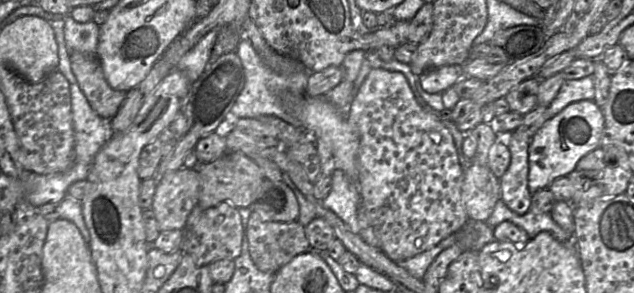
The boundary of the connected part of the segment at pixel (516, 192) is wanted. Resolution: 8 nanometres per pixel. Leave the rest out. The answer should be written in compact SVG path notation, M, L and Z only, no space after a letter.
M510 134L505 141L511 160L508 169L499 179L501 199L511 211L524 215L530 210L532 198L528 189L530 140Z

